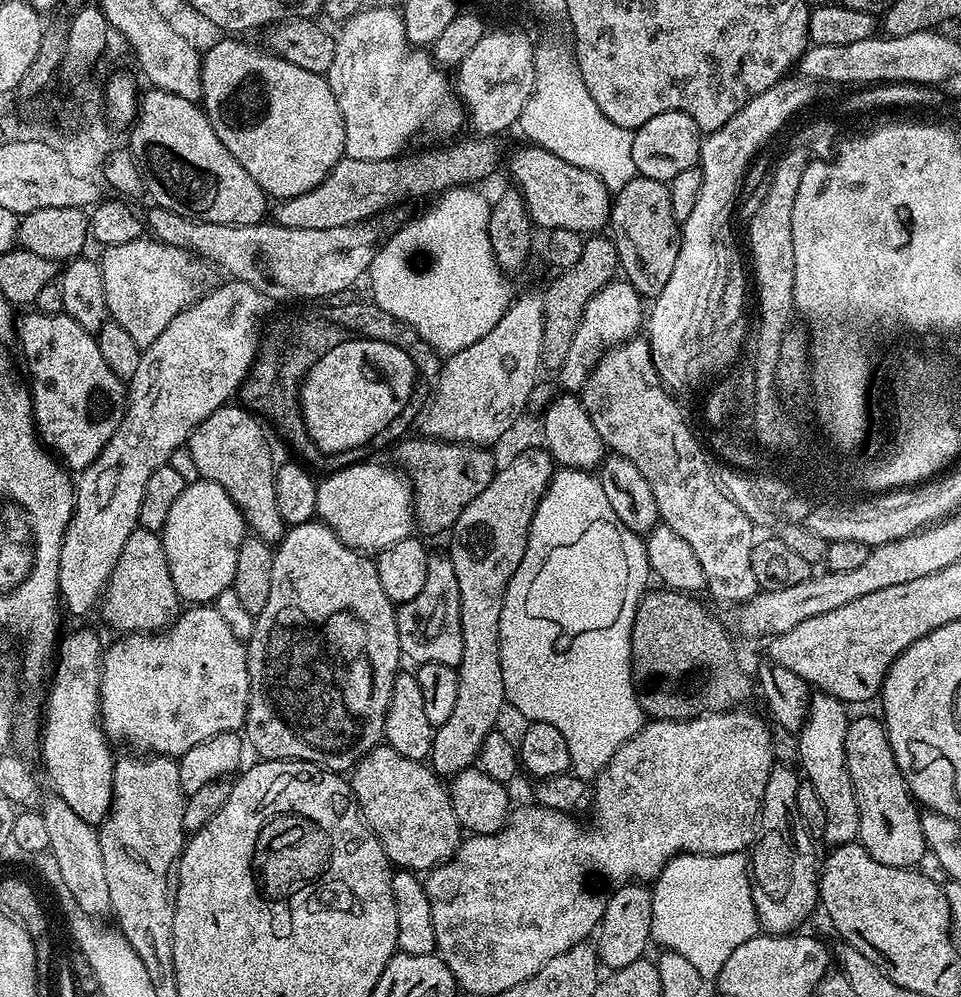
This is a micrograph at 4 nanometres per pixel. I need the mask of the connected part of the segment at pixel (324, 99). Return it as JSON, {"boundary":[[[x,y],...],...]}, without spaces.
{"boundary":[[[220,39],[224,40],[218,41],[209,52],[205,51],[200,61],[202,107],[210,126],[214,126],[214,134],[222,138],[222,146],[242,162],[242,170],[269,197],[281,201],[314,190],[345,155],[342,113],[327,79],[302,70],[302,66],[294,66],[294,62],[283,60],[263,47],[255,48],[244,41],[247,39]]]}

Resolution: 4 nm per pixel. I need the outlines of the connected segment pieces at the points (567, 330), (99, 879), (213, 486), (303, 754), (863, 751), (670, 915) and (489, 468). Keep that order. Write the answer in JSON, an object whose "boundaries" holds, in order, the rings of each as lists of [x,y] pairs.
{"boundaries":[[[[592,234],[582,246],[582,258],[574,262],[574,266],[563,269],[543,291],[544,325],[542,326],[542,354],[540,363],[545,369],[563,369],[566,354],[570,354],[570,342],[574,342],[574,334],[578,334],[578,322],[582,322],[586,306],[598,290],[611,284],[617,275],[620,263],[616,253],[616,244],[604,234]]],[[[52,794],[43,801],[42,815],[46,822],[46,831],[50,838],[48,852],[58,862],[58,870],[62,873],[63,888],[70,890],[71,903],[77,904],[83,915],[93,918],[108,916],[112,911],[110,890],[106,890],[106,869],[102,867],[102,846],[100,833],[93,825],[82,822],[62,798]]],[[[206,479],[185,483],[182,494],[178,494],[174,506],[170,506],[170,514],[166,514],[166,522],[159,533],[160,541],[166,554],[166,562],[170,566],[170,578],[174,580],[174,590],[181,601],[192,606],[204,606],[214,602],[222,590],[231,588],[234,582],[234,566],[238,566],[238,550],[246,539],[246,525],[240,507],[222,490],[218,482]]],[[[313,518],[304,524],[293,524],[285,531],[272,553],[270,598],[266,598],[266,606],[254,618],[256,625],[252,631],[252,637],[246,641],[250,686],[248,687],[248,709],[242,732],[246,737],[247,747],[249,744],[257,752],[260,760],[305,760],[329,772],[344,774],[355,768],[356,763],[367,752],[374,750],[384,740],[386,710],[390,706],[394,682],[401,671],[400,660],[402,661],[396,610],[397,605],[393,604],[390,598],[386,598],[386,592],[382,590],[382,584],[378,582],[375,559],[356,551],[355,548],[347,548],[330,528],[320,523],[319,519]]],[[[872,716],[849,719],[846,730],[846,770],[858,798],[859,843],[878,862],[895,868],[915,869],[925,851],[920,825],[921,809],[898,770],[894,750],[883,723]]],[[[682,852],[675,856],[656,877],[652,890],[652,940],[660,943],[661,949],[677,952],[689,962],[690,968],[701,981],[715,981],[726,958],[742,946],[751,936],[757,935],[758,925],[750,879],[750,860],[744,852],[731,852],[717,856],[703,856]]],[[[419,439],[402,441],[396,448],[395,463],[410,479],[414,491],[412,511],[415,527],[436,536],[439,532],[447,533],[468,503],[490,486],[497,468],[487,447],[452,444],[449,440]]]]}

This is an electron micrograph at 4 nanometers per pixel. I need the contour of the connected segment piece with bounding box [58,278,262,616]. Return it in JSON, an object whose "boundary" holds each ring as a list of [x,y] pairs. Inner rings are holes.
{"boundary":[[[228,278],[225,281],[225,284],[220,284],[217,288],[215,285],[215,287],[205,293],[203,298],[192,304],[186,311],[179,312],[174,318],[174,322],[170,322],[170,326],[166,326],[166,330],[162,330],[162,334],[158,334],[158,338],[154,338],[151,346],[141,351],[138,370],[134,370],[132,379],[127,381],[126,384],[126,407],[118,430],[110,438],[110,442],[106,442],[106,446],[98,454],[98,458],[94,458],[94,462],[90,462],[90,466],[79,469],[78,475],[75,477],[76,509],[72,511],[68,529],[64,531],[64,541],[62,542],[62,550],[58,558],[60,603],[67,615],[69,612],[72,616],[84,616],[91,608],[93,611],[97,607],[104,587],[108,585],[110,574],[118,562],[118,554],[122,554],[122,546],[126,546],[126,538],[130,538],[130,534],[140,523],[142,498],[146,494],[146,482],[150,482],[150,474],[154,474],[154,470],[158,470],[163,464],[167,464],[170,454],[181,451],[187,445],[188,439],[192,437],[193,430],[206,418],[210,418],[210,414],[214,414],[214,410],[225,407],[231,401],[228,399],[231,396],[235,397],[239,393],[242,383],[244,383],[248,372],[252,368],[252,364],[256,360],[257,349],[262,339],[262,327],[260,328],[260,303],[262,303],[262,297],[260,291],[241,280]]]}

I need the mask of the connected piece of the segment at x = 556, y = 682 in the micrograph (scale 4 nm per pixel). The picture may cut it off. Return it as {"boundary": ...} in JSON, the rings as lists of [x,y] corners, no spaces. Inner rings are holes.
{"boundary":[[[582,470],[553,475],[550,486],[532,519],[526,554],[518,570],[514,570],[514,578],[510,578],[506,598],[502,602],[500,615],[502,682],[507,703],[511,707],[513,704],[525,716],[525,721],[550,722],[550,726],[555,726],[562,733],[562,738],[566,738],[566,746],[570,750],[571,771],[581,780],[591,781],[599,776],[601,770],[614,758],[617,750],[626,741],[635,738],[638,730],[646,723],[642,706],[636,700],[636,687],[632,684],[632,627],[636,607],[639,606],[641,598],[649,587],[648,578],[650,579],[650,569],[645,541],[637,533],[622,526],[622,521],[618,519],[618,514],[614,514],[610,501],[606,499],[606,493],[602,491],[599,475]]]}

